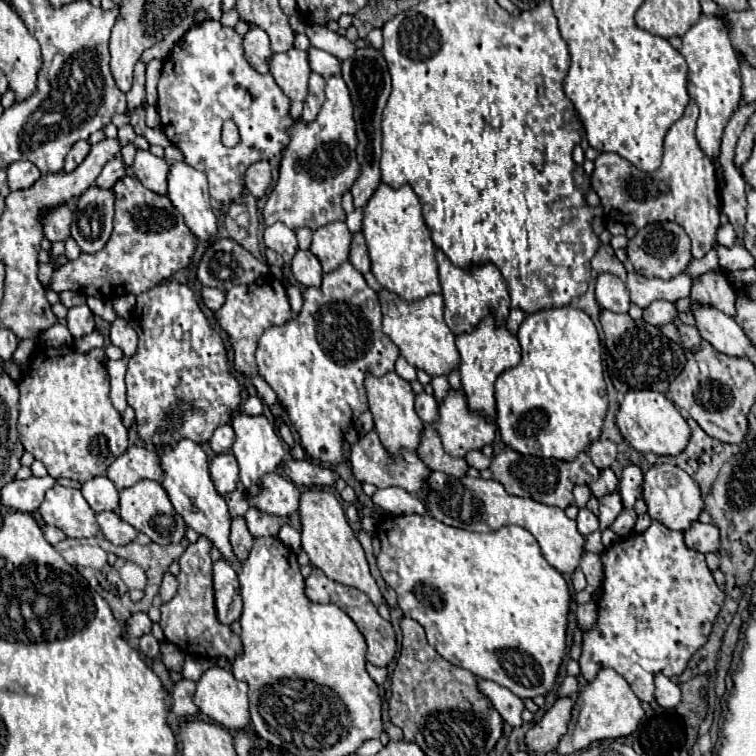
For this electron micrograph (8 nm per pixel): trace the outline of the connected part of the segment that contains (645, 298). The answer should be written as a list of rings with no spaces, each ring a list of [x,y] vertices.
[[[629,272],[625,286],[631,294],[631,304],[637,304],[639,308],[647,308],[655,300],[679,300],[681,296],[689,296],[693,278],[687,272],[677,274],[671,280],[661,278],[645,278],[635,272]]]

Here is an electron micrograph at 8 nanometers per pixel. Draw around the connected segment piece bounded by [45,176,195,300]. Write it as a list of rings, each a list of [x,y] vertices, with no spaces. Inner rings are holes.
[[[131,176],[117,180],[117,184],[113,186],[113,194],[115,194],[115,220],[113,220],[113,234],[109,238],[109,244],[105,244],[105,248],[97,256],[81,254],[77,260],[57,268],[53,272],[51,282],[45,286],[47,290],[53,290],[57,294],[63,290],[73,290],[83,296],[93,296],[103,300],[111,300],[115,296],[121,296],[123,292],[137,296],[155,288],[163,280],[171,278],[177,270],[185,268],[191,262],[191,256],[195,252],[195,236],[187,228],[185,218],[175,210],[175,206],[167,196],[147,190],[137,178]]]

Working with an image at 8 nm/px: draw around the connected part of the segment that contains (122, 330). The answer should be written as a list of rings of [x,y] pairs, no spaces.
[[[117,318],[111,326],[111,344],[123,350],[127,358],[131,358],[137,352],[137,332],[125,318]]]

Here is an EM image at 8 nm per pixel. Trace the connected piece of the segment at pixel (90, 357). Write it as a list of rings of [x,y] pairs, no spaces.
[[[73,346],[43,348],[31,362],[29,374],[19,380],[19,440],[27,452],[45,464],[49,476],[85,482],[103,476],[105,468],[127,450],[127,428],[121,414],[113,408],[109,398],[109,374],[105,368],[107,356],[103,348],[93,348],[87,354],[77,352]]]

